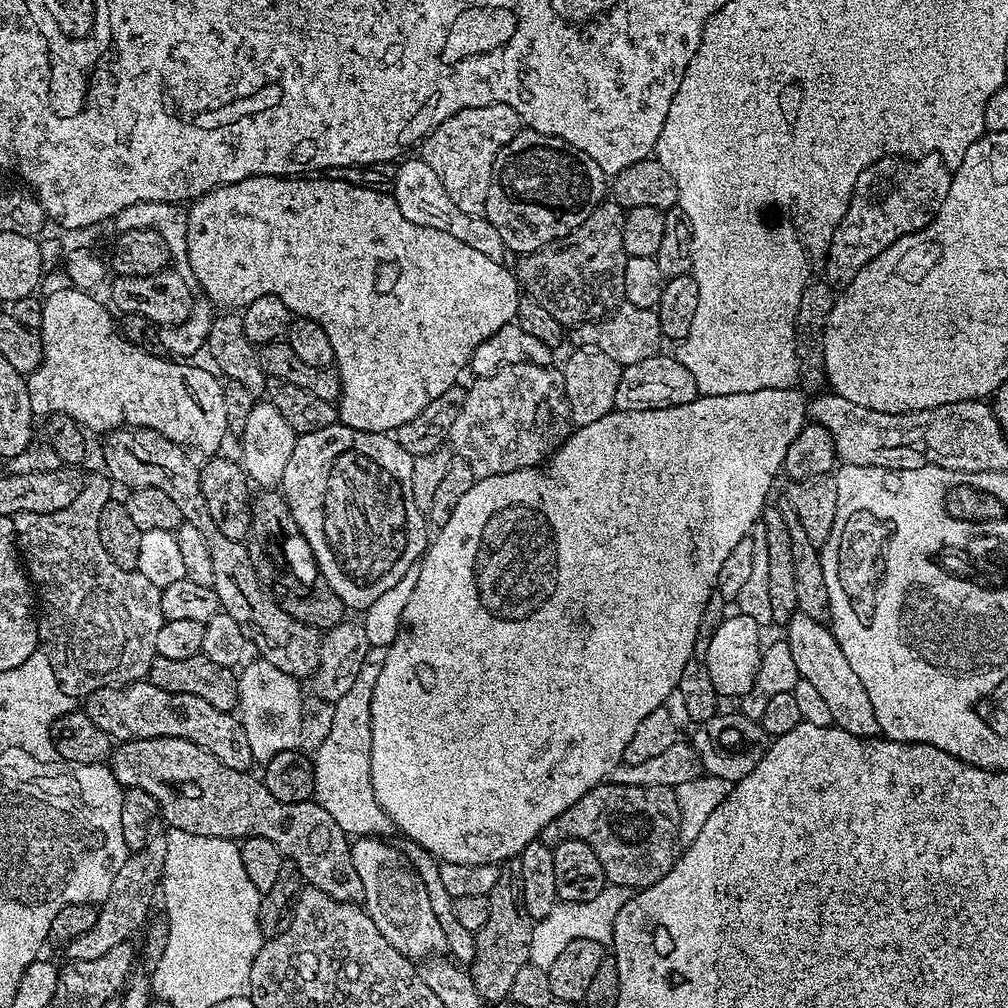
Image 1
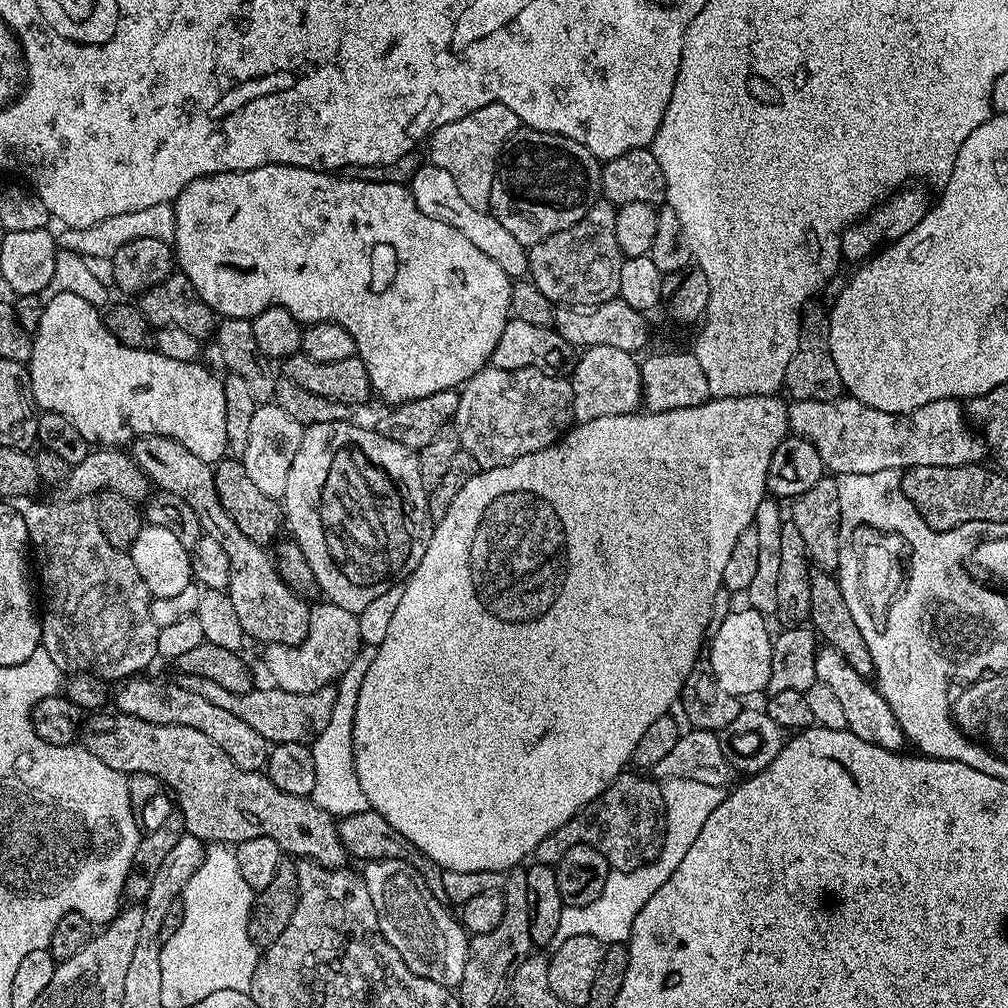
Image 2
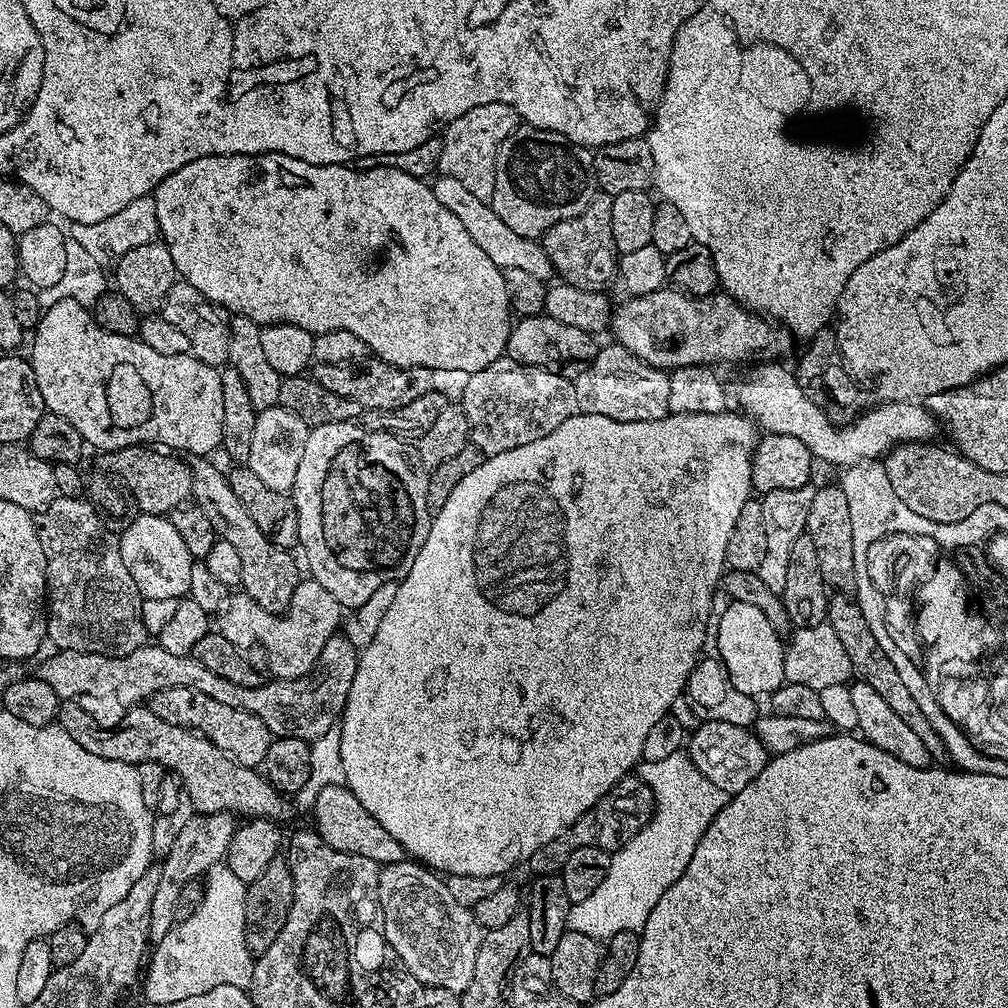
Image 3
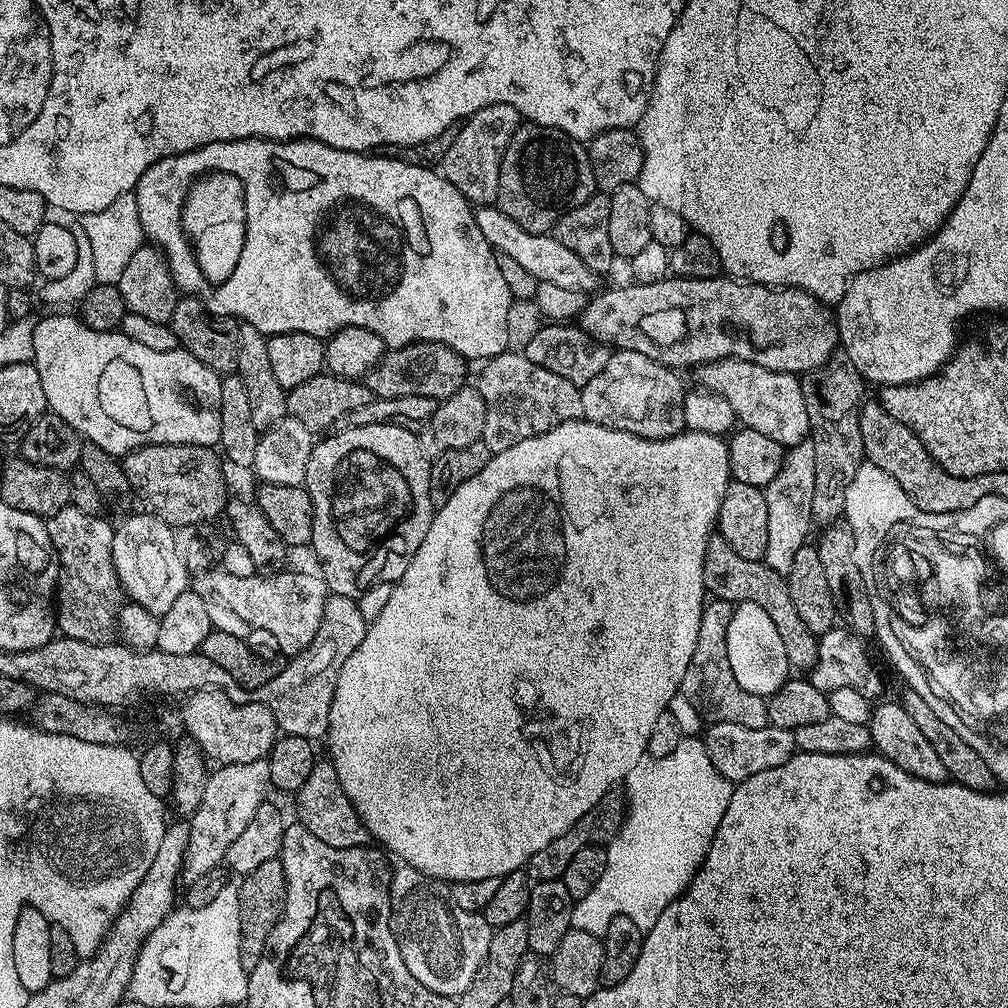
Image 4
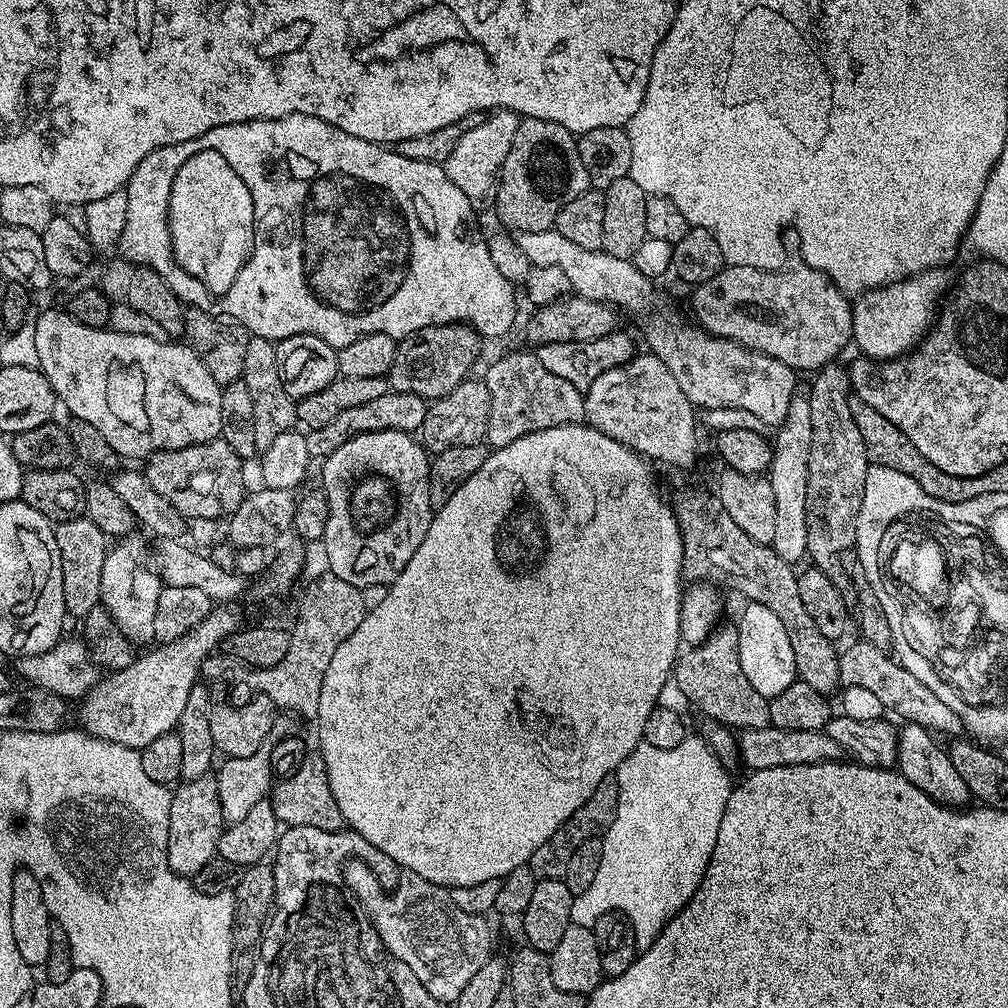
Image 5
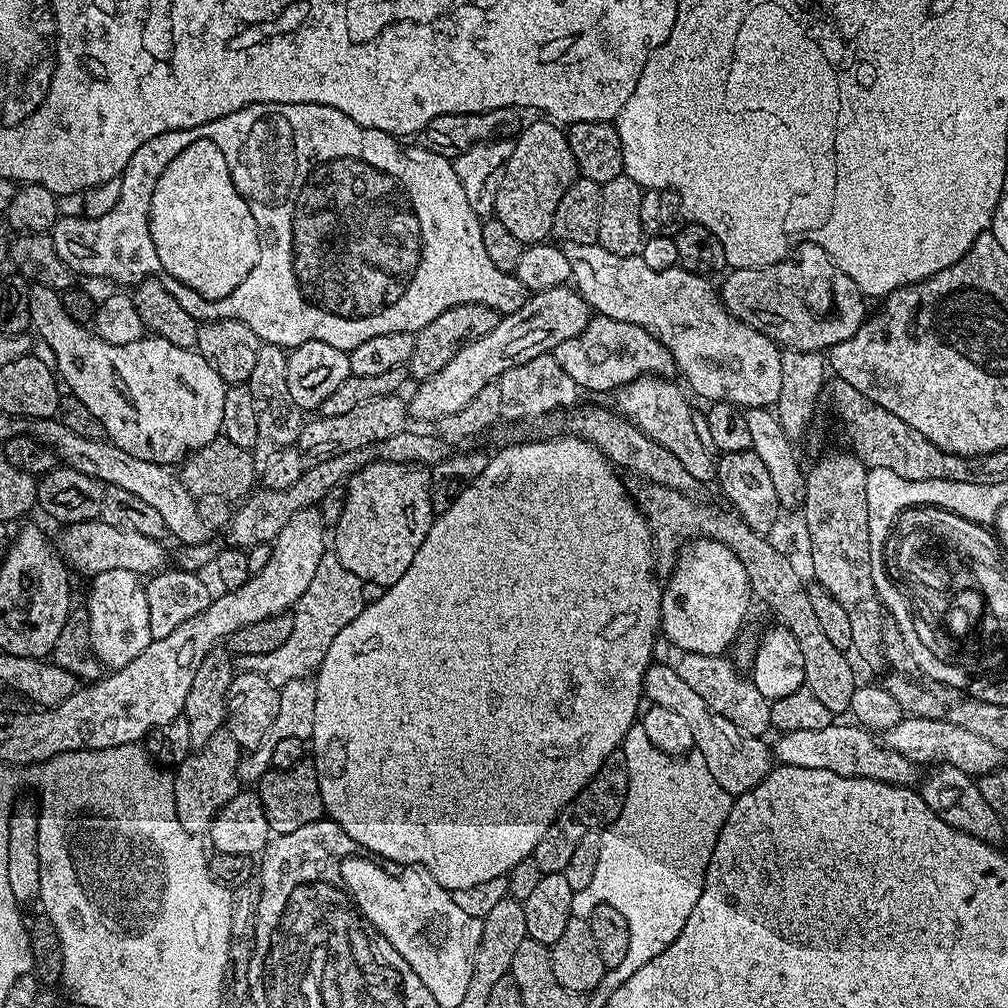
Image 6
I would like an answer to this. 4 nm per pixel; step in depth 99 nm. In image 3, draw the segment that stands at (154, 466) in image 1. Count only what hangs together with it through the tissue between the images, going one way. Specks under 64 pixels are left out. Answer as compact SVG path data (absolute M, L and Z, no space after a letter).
M196 458L191 461L191 499L197 505L206 506L208 515L216 525L217 537L230 542L230 546L238 550L238 555L242 558L240 584L243 595L258 602L258 606L262 606L267 612L283 613L302 579L302 573L296 569L293 553L287 548L280 548L270 538L266 538L262 530L258 530L258 525L254 523L254 518L250 518L246 506L242 506L238 494L234 494L234 490L230 488L227 475L223 471L220 473L210 461L208 458Z

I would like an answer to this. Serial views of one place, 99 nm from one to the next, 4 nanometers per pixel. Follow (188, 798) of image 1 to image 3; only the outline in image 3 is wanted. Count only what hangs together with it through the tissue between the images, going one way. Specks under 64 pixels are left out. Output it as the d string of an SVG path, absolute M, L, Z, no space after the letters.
M65 700L60 705L58 728L67 739L78 742L78 746L90 750L90 754L98 754L98 758L134 765L158 762L180 780L187 801L197 813L228 812L240 818L279 821L284 812L285 797L257 769L242 766L200 733L158 718L151 707L134 706L112 728L104 728L90 713L82 710L82 706Z

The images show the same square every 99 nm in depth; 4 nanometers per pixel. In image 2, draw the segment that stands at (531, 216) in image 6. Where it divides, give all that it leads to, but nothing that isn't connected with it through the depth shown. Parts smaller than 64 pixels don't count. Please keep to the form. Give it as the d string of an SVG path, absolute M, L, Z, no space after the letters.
M521 127L504 143L500 159L496 161L494 186L490 190L488 207L492 216L498 218L498 222L502 222L502 226L506 226L506 230L510 230L510 234L514 234L520 244L537 244L550 238L550 234L558 234L558 230L574 226L574 222L578 222L586 214L586 210L590 210L590 206L596 203L601 195L601 167L601 161L578 142L558 134Z

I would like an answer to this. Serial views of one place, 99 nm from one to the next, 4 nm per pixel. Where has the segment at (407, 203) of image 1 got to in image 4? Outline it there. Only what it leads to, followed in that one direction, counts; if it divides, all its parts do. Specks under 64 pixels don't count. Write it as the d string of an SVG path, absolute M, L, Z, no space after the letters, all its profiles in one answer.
M480 206L475 209L478 230L482 230L482 238L490 242L490 246L499 255L506 258L514 258L514 262L520 263L530 274L534 274L537 282L554 282L554 286L563 286L565 290L578 290L585 294L592 294L597 291L598 273L578 254L566 250L562 242L556 240L552 234L537 234L522 230L514 218L510 218L498 206Z

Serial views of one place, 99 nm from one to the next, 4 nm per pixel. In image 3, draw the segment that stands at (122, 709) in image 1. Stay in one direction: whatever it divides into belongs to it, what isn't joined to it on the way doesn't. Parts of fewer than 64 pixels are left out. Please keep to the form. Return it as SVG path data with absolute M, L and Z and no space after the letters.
M170 686L170 690L157 692L150 701L150 707L154 714L158 714L158 718L171 722L173 726L190 728L200 733L210 742L214 742L218 750L247 768L259 769L263 765L266 750L270 750L274 739L272 731L268 729L266 722L262 722L262 718L241 708L225 706L215 698L210 698L210 694L202 694L186 686Z

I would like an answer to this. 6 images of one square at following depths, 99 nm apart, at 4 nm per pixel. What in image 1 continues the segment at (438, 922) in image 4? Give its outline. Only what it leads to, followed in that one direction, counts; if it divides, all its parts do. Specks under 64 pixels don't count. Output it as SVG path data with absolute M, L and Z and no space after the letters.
M367 835L353 839L351 846L354 870L358 870L358 878L362 878L363 907L374 926L378 926L382 938L386 938L386 942L390 942L394 950L413 962L443 953L444 935L442 926L438 926L434 909L430 906L430 894L426 894L422 878L418 878L416 869L396 849L395 843Z

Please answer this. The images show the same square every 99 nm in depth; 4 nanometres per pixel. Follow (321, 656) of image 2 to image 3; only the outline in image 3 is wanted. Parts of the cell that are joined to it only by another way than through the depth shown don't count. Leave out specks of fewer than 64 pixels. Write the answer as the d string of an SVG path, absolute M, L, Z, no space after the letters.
M304 578L297 584L292 601L282 614L267 612L258 606L258 602L243 594L233 595L219 617L218 630L241 650L261 644L268 655L271 675L277 680L296 680L315 668L326 642L341 631L340 615L342 609L334 594L316 580Z

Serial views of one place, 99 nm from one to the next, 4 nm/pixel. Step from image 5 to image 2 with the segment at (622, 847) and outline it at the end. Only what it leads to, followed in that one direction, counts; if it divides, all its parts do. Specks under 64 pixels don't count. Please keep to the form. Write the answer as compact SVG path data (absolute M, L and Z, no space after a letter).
M673 776L667 777L660 784L660 789L666 806L666 822L664 823L664 842L660 845L659 852L648 863L632 868L629 872L609 871L606 886L602 886L602 894L598 894L594 902L581 908L564 907L562 918L558 918L556 944L566 942L566 938L578 938L578 934L590 934L601 940L605 946L624 944L632 933L632 923L634 918L638 918L642 906L646 906L646 902L650 902L651 896L663 886L666 878L670 878L670 874L678 870L678 862L682 862L686 850L690 850L694 838L698 838L706 818L710 818L710 814L714 814L714 810L722 806L726 795L724 788L713 784Z

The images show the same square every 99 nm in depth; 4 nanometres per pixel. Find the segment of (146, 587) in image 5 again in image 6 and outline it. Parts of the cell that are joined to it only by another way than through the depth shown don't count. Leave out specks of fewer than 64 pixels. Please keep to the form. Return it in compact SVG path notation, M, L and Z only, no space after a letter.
M106 570L102 574L91 577L92 589L88 592L88 617L90 618L90 638L96 651L96 656L105 669L115 670L126 666L126 662L134 662L142 650L152 639L150 634L150 606L146 603L145 581L137 573L130 570Z

